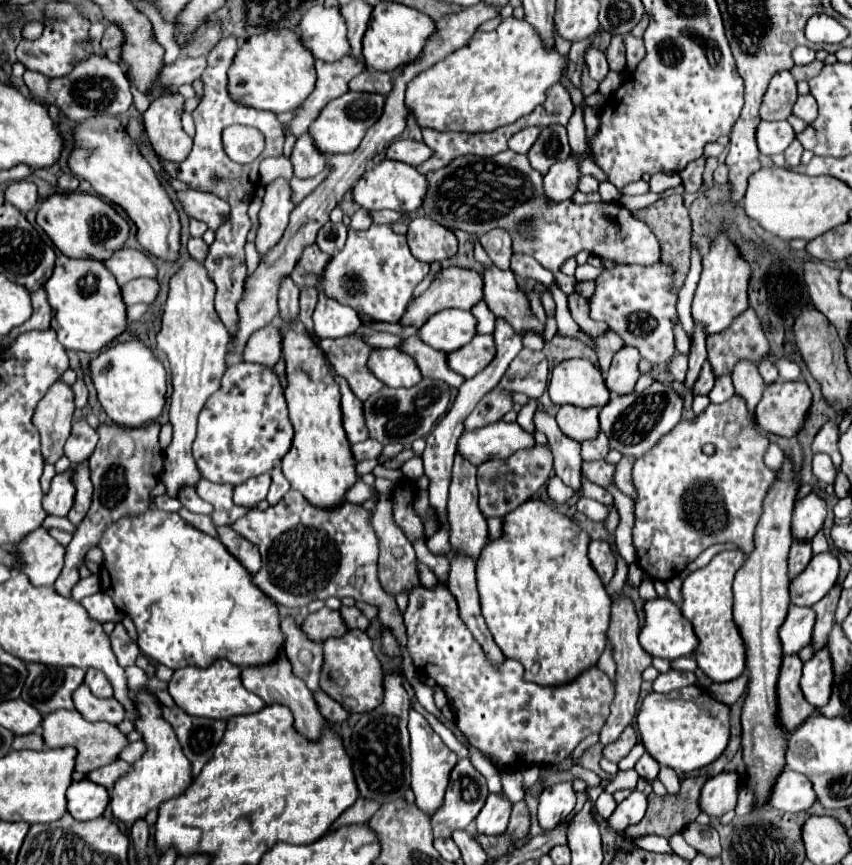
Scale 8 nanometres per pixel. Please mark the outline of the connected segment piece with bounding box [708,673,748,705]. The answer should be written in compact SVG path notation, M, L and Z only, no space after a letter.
M742 673L738 679L734 681L728 681L728 683L712 683L708 687L708 693L720 701L720 703L726 703L726 705L734 705L746 691L746 683L748 683L748 677Z

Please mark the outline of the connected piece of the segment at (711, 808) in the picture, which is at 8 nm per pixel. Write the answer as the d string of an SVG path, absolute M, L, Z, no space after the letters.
M720 773L710 777L700 793L700 811L710 817L722 817L724 813L732 811L736 805L740 789L740 775L738 773Z

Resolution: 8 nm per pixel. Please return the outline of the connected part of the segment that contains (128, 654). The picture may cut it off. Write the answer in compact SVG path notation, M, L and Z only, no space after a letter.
M116 625L116 629L110 635L110 641L112 641L112 651L118 657L118 663L122 667L134 665L136 657L140 655L140 649L138 649L136 641L130 639L130 635L128 635L128 631L126 631L124 625Z

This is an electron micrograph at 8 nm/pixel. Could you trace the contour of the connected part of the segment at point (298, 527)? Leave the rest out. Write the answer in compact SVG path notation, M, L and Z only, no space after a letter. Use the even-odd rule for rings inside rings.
M290 489L278 505L268 507L266 511L258 511L256 507L250 509L244 517L240 517L232 529L252 541L262 555L262 569L254 575L254 583L272 597L278 605L284 607L304 607L316 599L328 599L328 597L352 597L356 601L368 601L372 605L380 607L380 621L382 625L388 625L392 633L396 633L396 641L400 641L400 653L402 653L402 669L408 685L414 689L416 699L420 705L442 719L446 727L450 727L456 737L472 749L472 765L484 773L488 781L490 793L502 793L500 785L500 773L494 769L492 763L488 763L456 729L454 723L446 721L442 713L434 705L434 689L418 681L416 667L412 665L412 659L408 657L408 637L402 621L402 613L398 611L398 605L394 597L382 591L378 577L376 577L376 561L378 561L378 539L374 535L374 529L370 527L370 513L362 505L344 503L338 509L318 509L310 505L300 493Z

